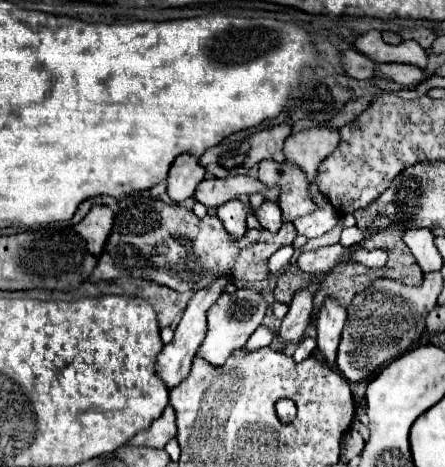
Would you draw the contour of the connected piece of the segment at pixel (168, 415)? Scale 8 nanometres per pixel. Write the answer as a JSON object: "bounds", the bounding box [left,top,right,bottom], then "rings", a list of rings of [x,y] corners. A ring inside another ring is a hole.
{"bounds":[129,405,177,449],"rings":[[[171,405],[165,407],[165,411],[161,413],[159,419],[155,419],[151,423],[149,429],[137,433],[129,445],[135,447],[155,447],[155,449],[163,449],[165,443],[169,439],[173,439],[177,433],[177,425],[175,425],[175,409]]]}

